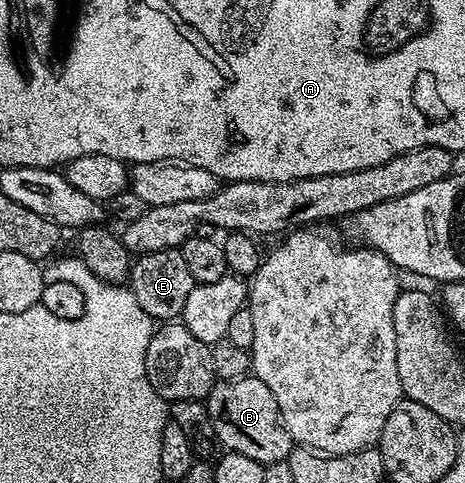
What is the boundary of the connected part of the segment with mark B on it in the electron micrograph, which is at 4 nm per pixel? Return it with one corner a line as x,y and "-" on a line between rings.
255,375
240,377
236,381
217,380
208,392
206,404
210,423
214,423
214,431
227,452
258,459
258,463
265,466
288,460
294,448
293,439
284,430
284,421
270,387

